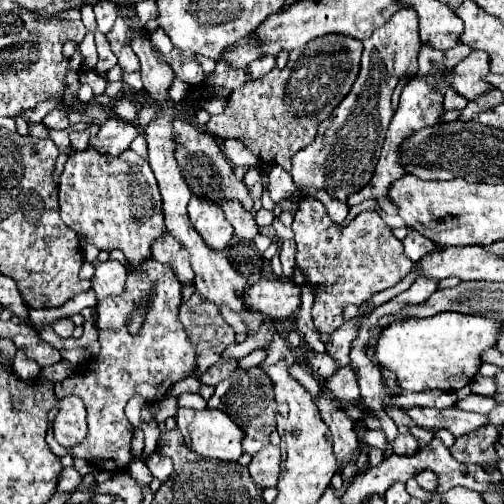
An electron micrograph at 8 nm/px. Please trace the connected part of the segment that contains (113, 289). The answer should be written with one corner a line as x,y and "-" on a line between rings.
108,259
106,263
96,261
94,265
96,265
96,273
92,277
92,289
96,293
96,299
122,295
128,269
122,263
112,261
112,259

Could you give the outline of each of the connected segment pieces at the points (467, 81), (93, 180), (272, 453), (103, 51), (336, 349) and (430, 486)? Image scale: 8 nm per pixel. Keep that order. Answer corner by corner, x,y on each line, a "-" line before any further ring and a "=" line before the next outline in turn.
474,51
454,67
452,89
456,93
464,95
468,101
474,101
474,99
486,95
490,89
494,89
490,83
484,81
484,77
488,73
490,73
490,61
488,61
486,53
=
88,147
68,157
58,187
60,217
66,225
98,249
120,249
126,255
126,267
142,271
142,265
152,259
150,245
166,231
162,195
146,159
132,149
112,157
=
268,445
262,451
258,451
256,455
252,455
248,471
260,487
276,487
280,463
282,463
280,449
276,445
=
96,31
96,47
98,47
98,55
100,55
100,61
98,61
98,65
96,65
96,73
102,75
104,79
108,79
108,77
106,77
108,71
110,71
118,61
116,61
116,57
114,57
108,41
106,41
106,35
100,33
100,31
=
358,319
354,321
346,321
344,325
340,325
326,343
326,353
338,361
340,365
348,365
350,363
350,341
356,337
356,329
358,329
=
422,471
416,475
416,481
420,487
424,487
426,491
434,491
438,487
438,475
430,473
430,471

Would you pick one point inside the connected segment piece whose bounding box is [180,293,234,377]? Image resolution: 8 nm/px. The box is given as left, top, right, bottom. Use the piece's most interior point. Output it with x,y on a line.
201,319

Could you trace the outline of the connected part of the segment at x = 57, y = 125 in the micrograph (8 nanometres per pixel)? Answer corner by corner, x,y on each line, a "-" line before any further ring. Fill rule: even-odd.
50,111
42,119
42,125
46,125
48,129
64,129
64,127
68,127
68,117
64,111

